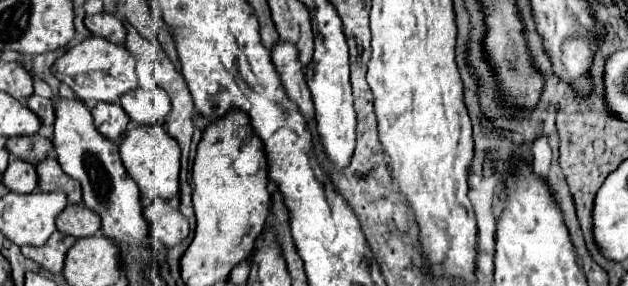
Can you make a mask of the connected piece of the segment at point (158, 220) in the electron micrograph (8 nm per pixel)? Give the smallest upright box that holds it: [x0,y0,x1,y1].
[143,197,189,247]

